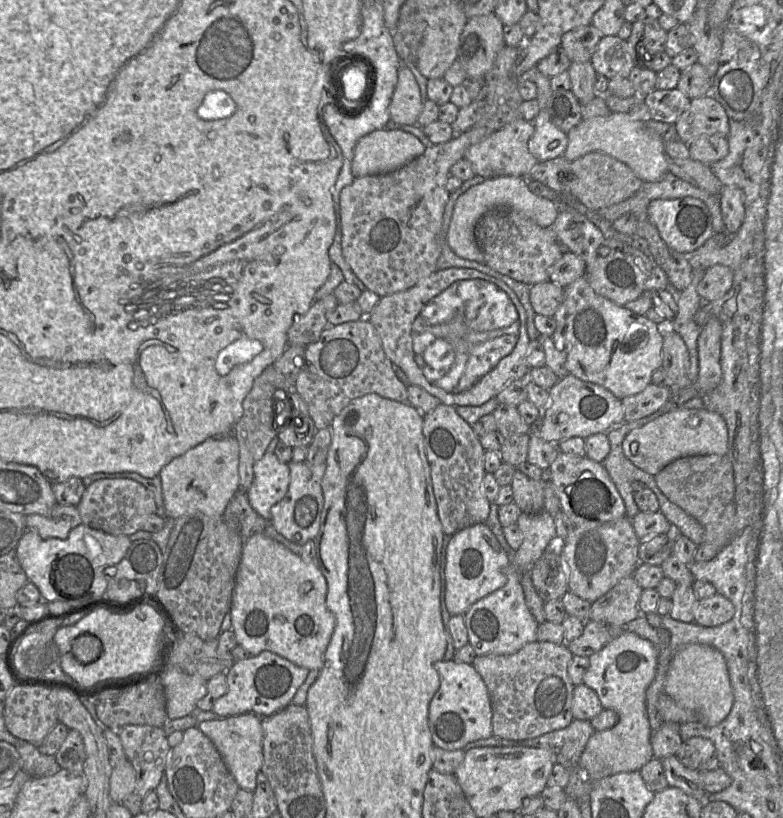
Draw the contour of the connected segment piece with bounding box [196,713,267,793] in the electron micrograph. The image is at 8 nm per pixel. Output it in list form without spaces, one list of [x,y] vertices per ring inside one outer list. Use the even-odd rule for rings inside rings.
[[[244,713],[227,717],[223,720],[203,721],[196,726],[211,740],[239,788],[251,793],[253,793],[256,788],[257,774],[263,764],[262,718],[267,717],[259,717],[254,713]]]

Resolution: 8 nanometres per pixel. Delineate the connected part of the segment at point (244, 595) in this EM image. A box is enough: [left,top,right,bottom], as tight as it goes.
[230,533,335,670]

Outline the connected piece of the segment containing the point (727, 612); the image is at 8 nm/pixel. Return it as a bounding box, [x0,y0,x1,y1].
[694,595,734,627]

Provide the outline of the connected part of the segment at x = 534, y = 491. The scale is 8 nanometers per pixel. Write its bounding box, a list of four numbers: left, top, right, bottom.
[510,470,545,514]

